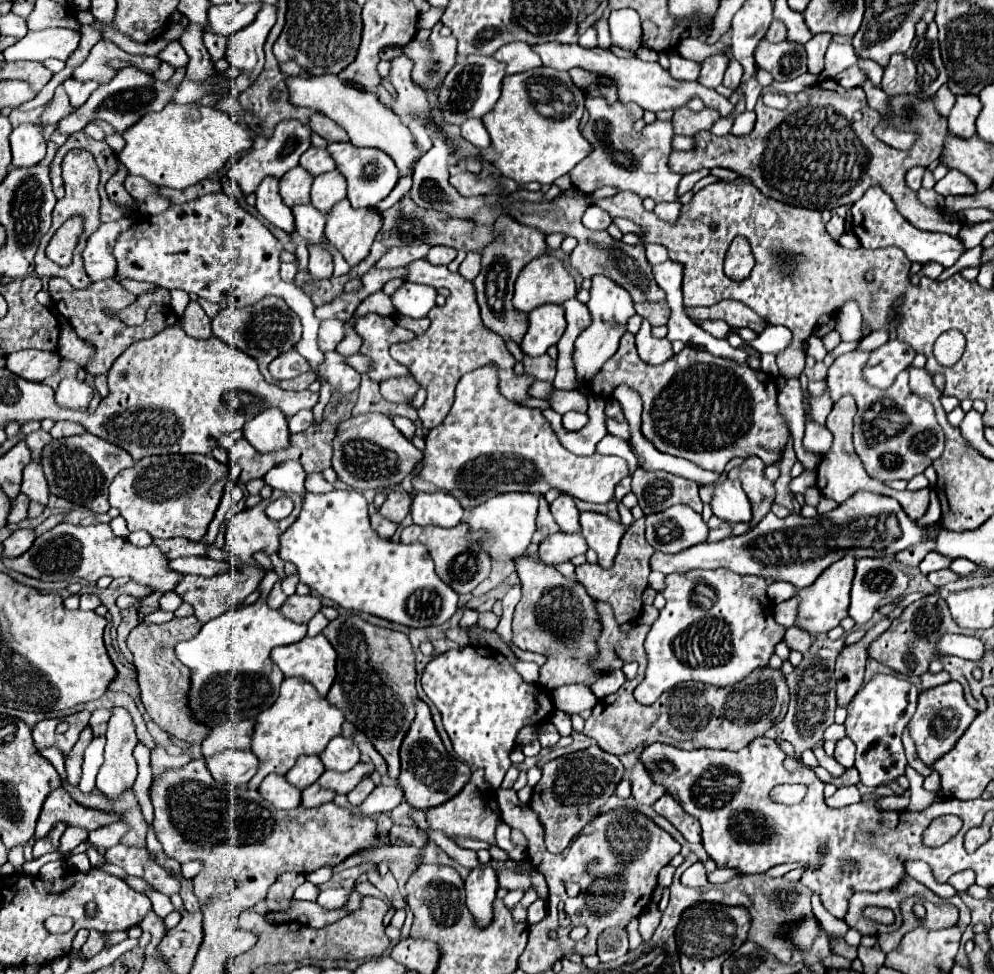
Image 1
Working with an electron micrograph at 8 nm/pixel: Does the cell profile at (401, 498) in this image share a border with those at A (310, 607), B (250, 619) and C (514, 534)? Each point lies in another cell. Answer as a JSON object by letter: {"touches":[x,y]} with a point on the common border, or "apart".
{"A":"apart","B":"apart","C":"apart"}

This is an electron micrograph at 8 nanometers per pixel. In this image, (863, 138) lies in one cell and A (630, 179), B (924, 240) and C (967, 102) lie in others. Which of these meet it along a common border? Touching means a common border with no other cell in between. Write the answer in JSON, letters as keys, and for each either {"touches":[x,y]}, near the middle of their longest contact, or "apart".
{"A":{"touches":[669,165]},"B":{"touches":[899,212]},"C":{"touches":[947,126]}}

